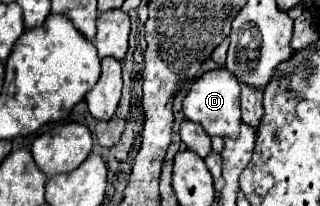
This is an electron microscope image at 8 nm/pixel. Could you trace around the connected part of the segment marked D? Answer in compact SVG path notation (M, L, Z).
M214 69L204 73L202 77L198 77L188 95L184 97L182 103L182 113L186 119L202 125L202 129L210 135L210 137L238 137L240 133L240 105L238 105L238 97L240 97L240 83L236 81L236 77L226 71L226 69Z

